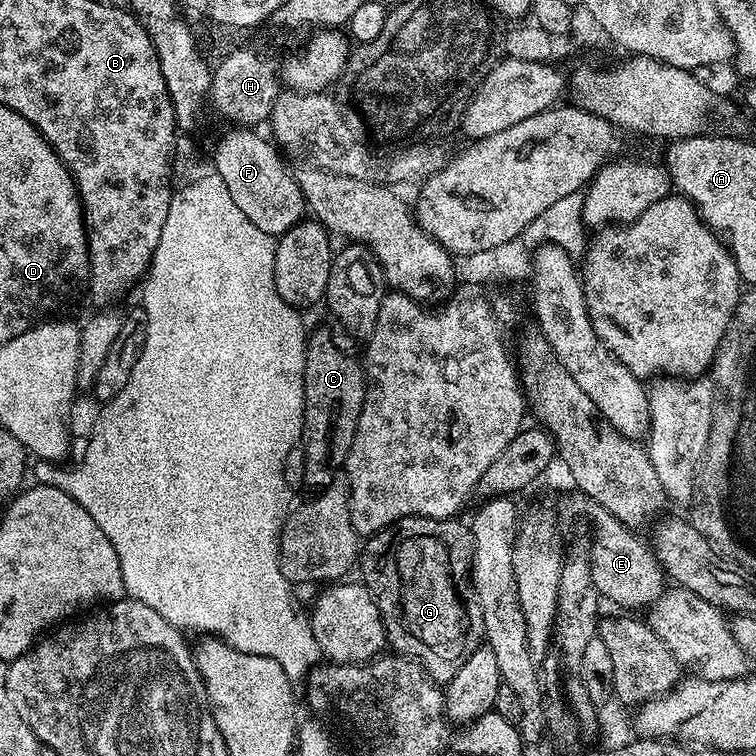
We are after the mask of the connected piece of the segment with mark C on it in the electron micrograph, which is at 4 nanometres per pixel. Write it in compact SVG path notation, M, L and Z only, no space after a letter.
M320 328L309 335L304 350L304 430L302 433L302 448L304 444L304 480L312 490L323 490L336 479L343 469L346 458L350 454L350 446L354 442L354 434L358 426L358 418L364 405L364 365L359 359L347 356L336 345L336 340Z

